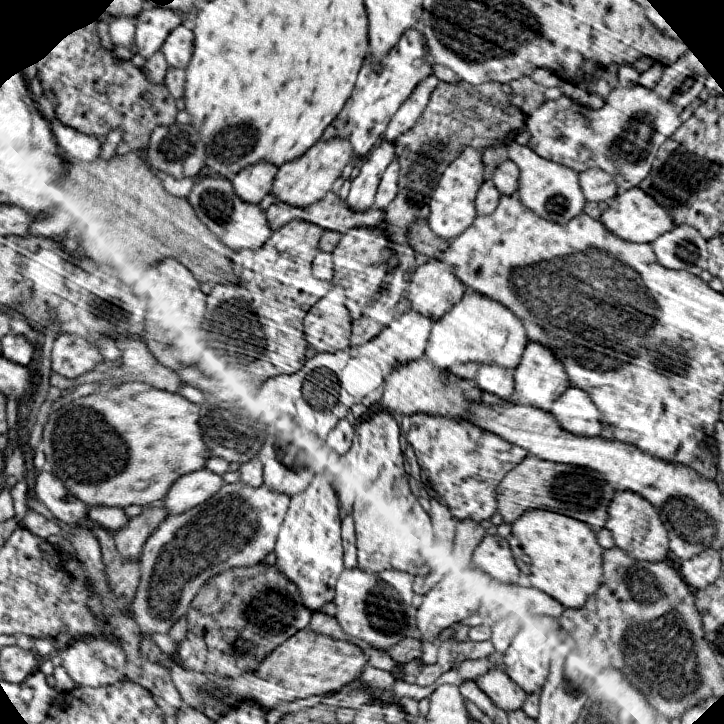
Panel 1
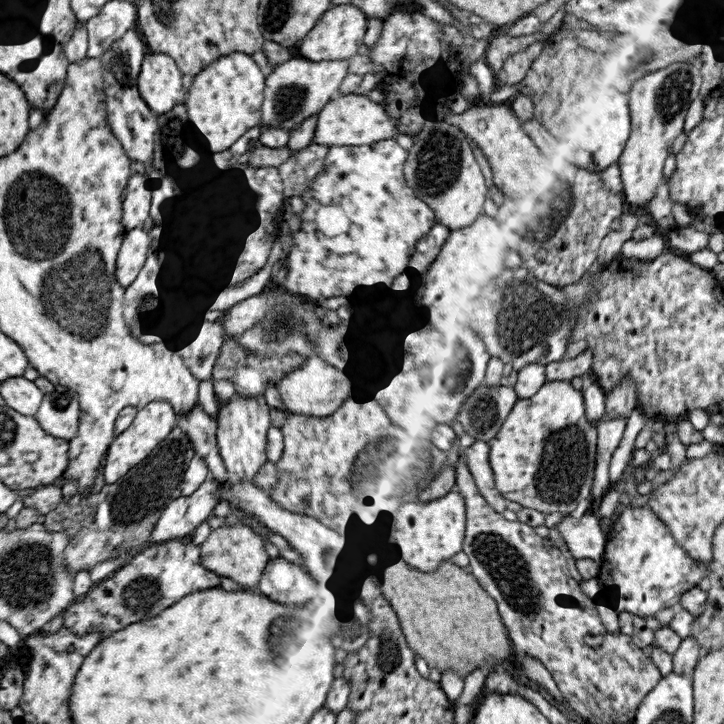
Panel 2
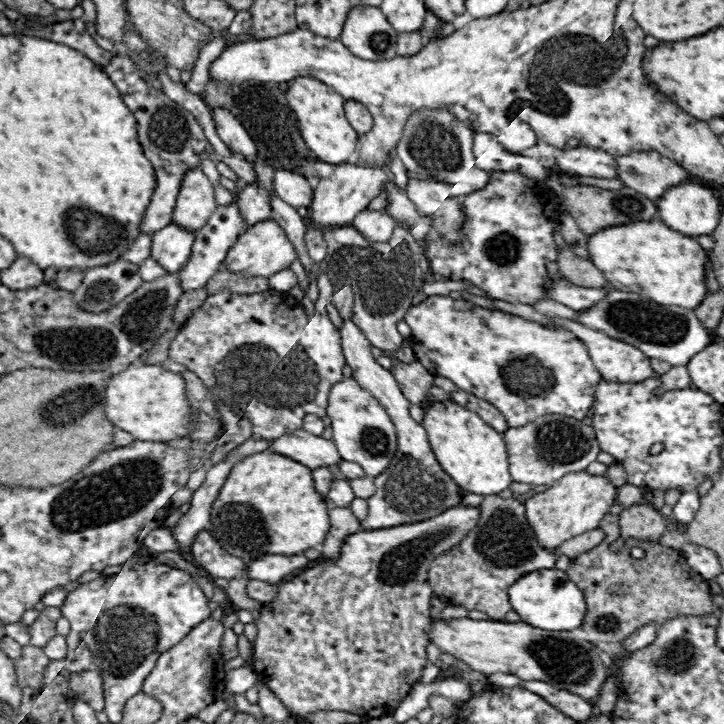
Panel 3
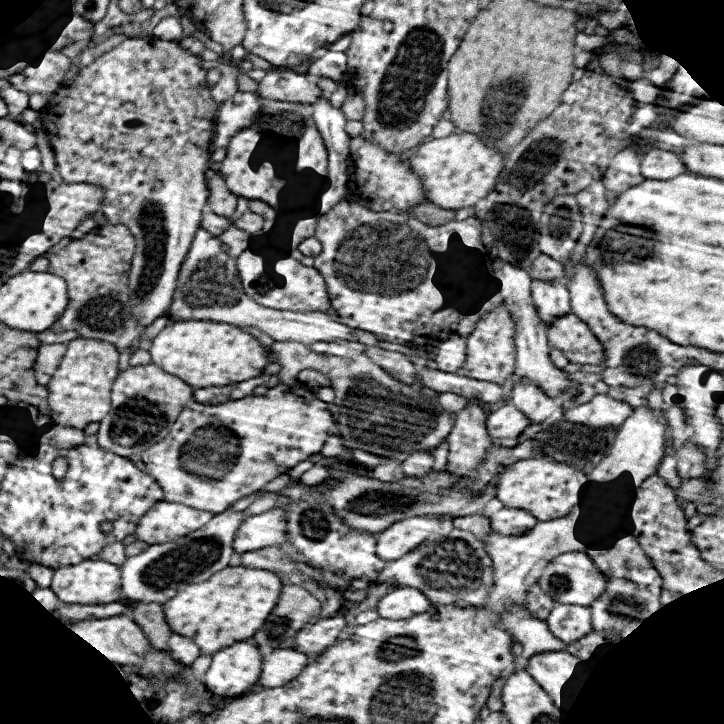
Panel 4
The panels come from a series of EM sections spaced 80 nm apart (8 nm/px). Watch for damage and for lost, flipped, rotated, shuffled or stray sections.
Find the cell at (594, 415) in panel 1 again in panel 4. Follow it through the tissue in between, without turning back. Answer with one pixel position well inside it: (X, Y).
(313, 640)

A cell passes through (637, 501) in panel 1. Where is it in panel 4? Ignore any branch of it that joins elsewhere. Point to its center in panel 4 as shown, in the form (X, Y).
(233, 669)

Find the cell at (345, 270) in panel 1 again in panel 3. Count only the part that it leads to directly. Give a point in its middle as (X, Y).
(262, 250)

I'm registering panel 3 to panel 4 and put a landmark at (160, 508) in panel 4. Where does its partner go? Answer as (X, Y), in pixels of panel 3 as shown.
(611, 371)

